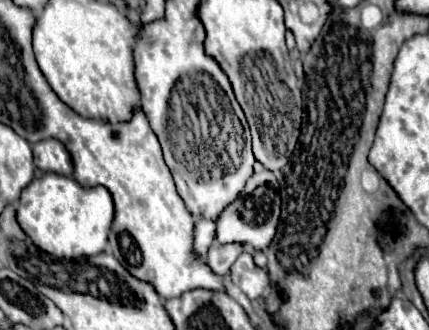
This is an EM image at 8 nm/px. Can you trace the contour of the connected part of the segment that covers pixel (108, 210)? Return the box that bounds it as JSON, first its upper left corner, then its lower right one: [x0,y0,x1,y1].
[16,173,114,259]

